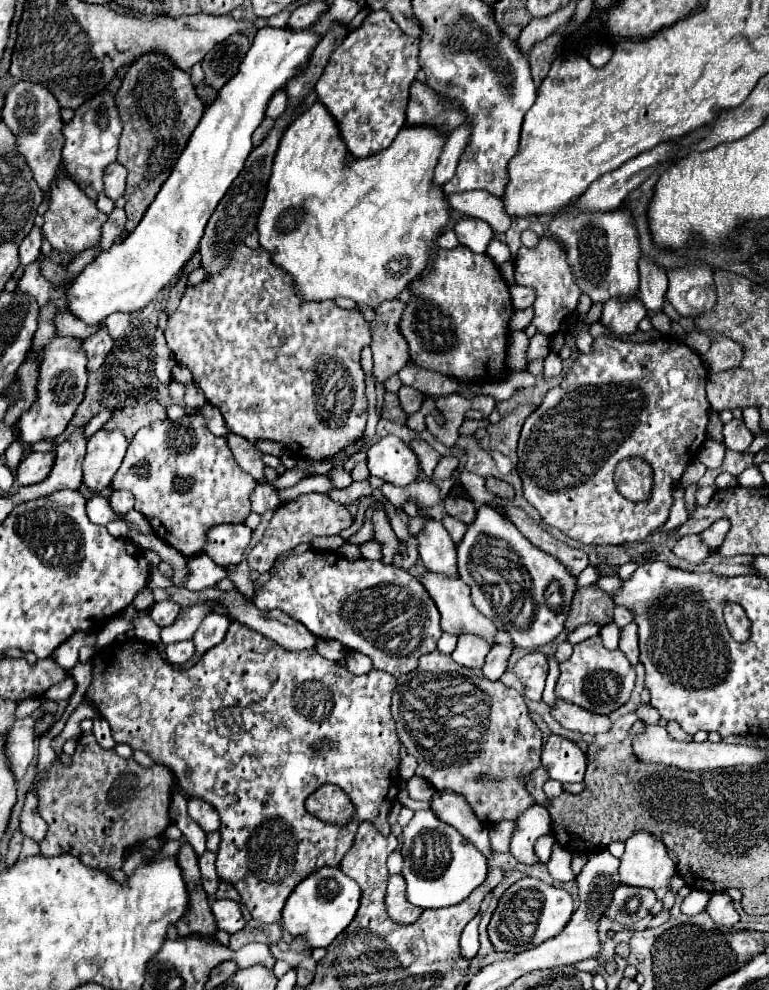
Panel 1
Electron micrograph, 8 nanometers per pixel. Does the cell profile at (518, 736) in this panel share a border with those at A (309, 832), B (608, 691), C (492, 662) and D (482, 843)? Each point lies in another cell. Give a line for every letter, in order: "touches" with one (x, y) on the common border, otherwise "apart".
A: touches (392, 716)
B: apart
C: touches (488, 678)
D: touches (467, 804)

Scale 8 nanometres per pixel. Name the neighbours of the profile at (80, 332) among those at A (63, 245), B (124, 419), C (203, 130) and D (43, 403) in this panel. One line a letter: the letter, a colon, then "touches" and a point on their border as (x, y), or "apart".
A: apart
B: apart
C: touches (81, 320)
D: touches (69, 336)

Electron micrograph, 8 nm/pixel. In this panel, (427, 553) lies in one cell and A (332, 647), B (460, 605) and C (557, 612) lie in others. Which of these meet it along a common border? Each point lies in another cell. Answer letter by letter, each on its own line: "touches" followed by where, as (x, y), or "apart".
A: apart
B: touches (442, 573)
C: touches (457, 559)

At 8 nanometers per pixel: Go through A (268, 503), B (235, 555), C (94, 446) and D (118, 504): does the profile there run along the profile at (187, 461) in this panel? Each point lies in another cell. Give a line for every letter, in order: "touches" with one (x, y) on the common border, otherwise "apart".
A: touches (249, 495)
B: touches (215, 525)
C: touches (120, 464)
D: touches (128, 491)

